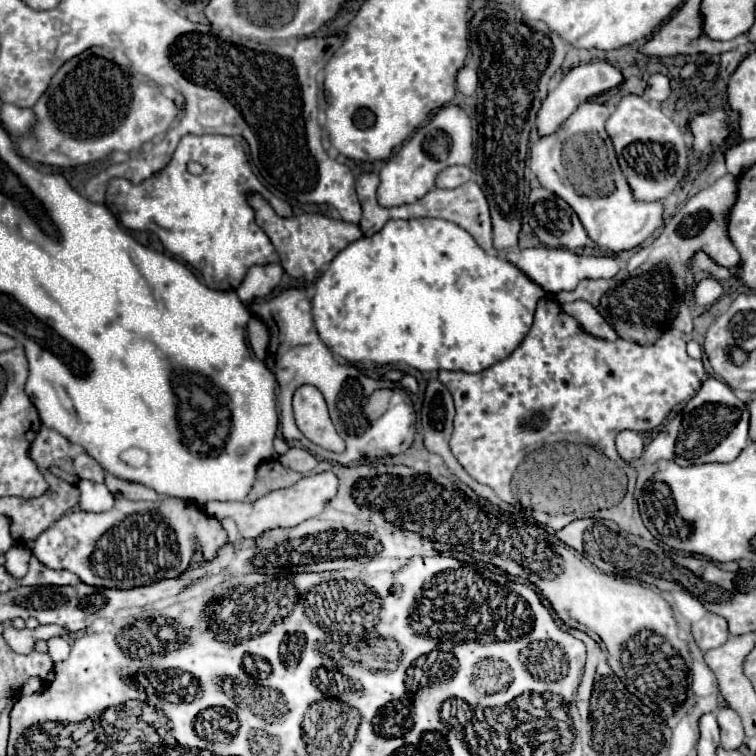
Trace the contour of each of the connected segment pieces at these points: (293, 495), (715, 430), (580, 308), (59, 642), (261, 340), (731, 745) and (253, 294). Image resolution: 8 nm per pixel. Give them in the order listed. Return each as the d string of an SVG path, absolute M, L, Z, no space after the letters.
M321 472L307 478L301 478L297 484L285 490L275 490L255 502L207 502L205 512L217 520L229 516L237 522L237 528L241 532L241 538L257 538L263 530L277 528L277 526L297 526L299 522L315 516L321 512L337 494L337 476L333 472Z
M709 378L709 380L711 380L711 384L703 384L703 386L699 388L699 392L717 392L717 412L715 412L715 408L713 408L711 404L707 406L707 402L711 402L711 398L707 400L705 396L697 396L697 400L695 400L695 398L689 400L689 402L669 420L669 424L665 426L665 430L659 432L659 436L647 446L645 454L643 454L637 462L631 462L633 466L641 466L643 462L645 462L645 464L655 464L655 462L661 460L661 458L665 458L665 460L675 460L675 462L681 464L681 466L707 464L707 462L733 462L733 460L741 454L741 450L749 444L749 436L747 436L749 412L747 412L747 406L745 406L745 402L741 402L741 400L733 394L733 390L731 390L725 382L715 380L715 378Z
M575 300L569 304L563 304L563 310L567 314L571 314L573 318L577 318L577 322L583 326L583 330L587 330L589 334L603 338L603 340L617 340L617 332L605 322L605 318L589 304L583 300Z
M55 636L55 638L47 640L47 646L49 646L49 654L51 654L53 662L65 660L69 656L69 650L71 650L69 640L65 636Z
M255 316L247 324L247 336L249 336L249 344L251 344L253 352L255 352L255 356L259 360L263 360L265 358L265 352L267 352L269 334L267 334L267 328L263 326L263 322L259 322Z
M723 706L717 710L717 722L721 728L721 746L727 750L737 750L745 738L739 714L735 714L729 706Z
M265 264L265 266L251 266L247 270L241 286L237 288L237 296L243 304L251 304L255 298L263 298L271 294L271 290L279 284L283 276L281 264Z

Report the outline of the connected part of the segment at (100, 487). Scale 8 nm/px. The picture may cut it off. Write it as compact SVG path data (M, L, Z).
M79 480L79 492L81 492L81 510L91 510L91 512L103 512L113 506L113 494L105 484L97 484L91 480Z

